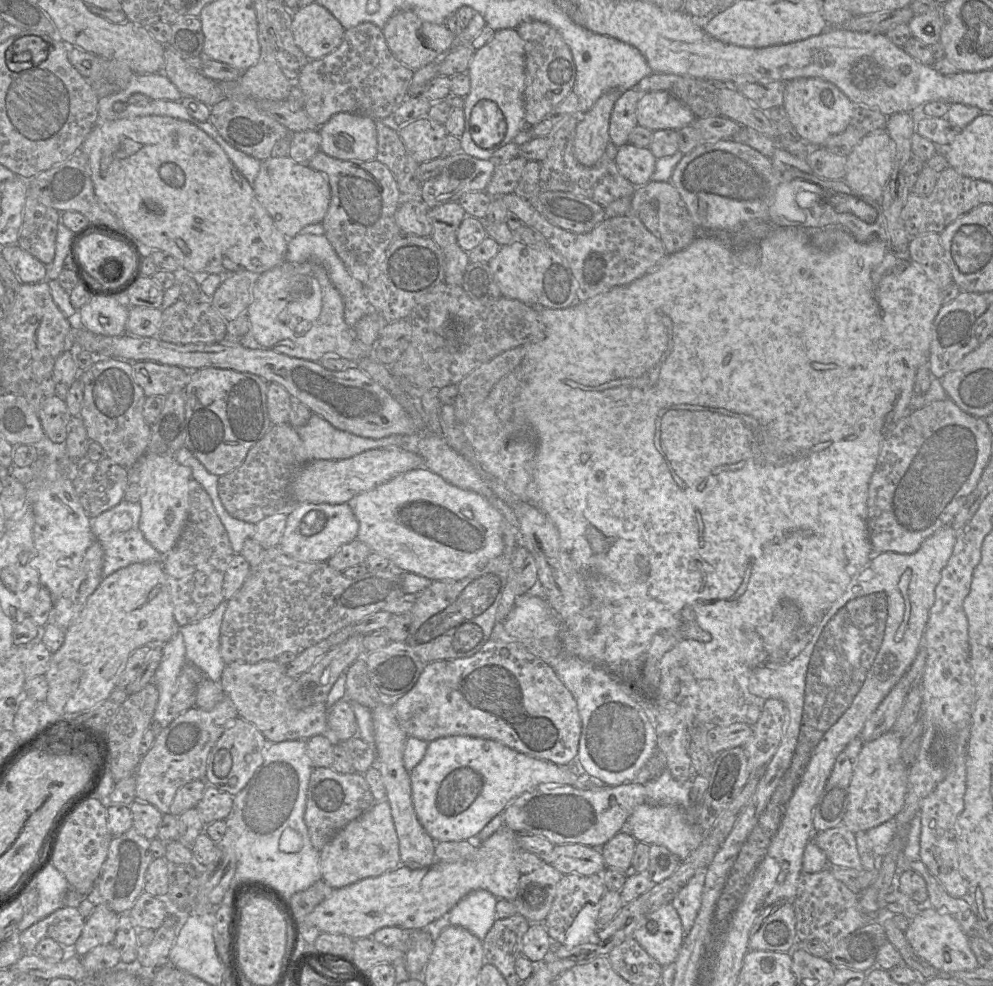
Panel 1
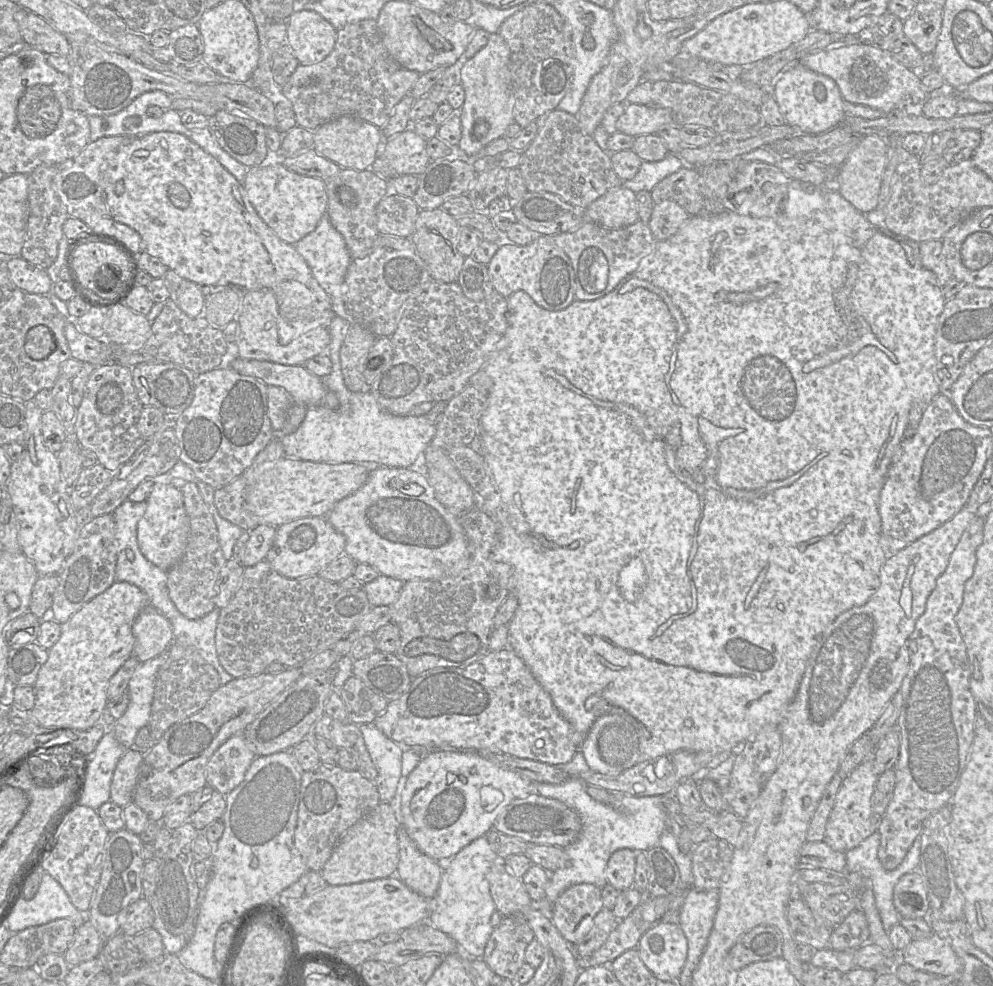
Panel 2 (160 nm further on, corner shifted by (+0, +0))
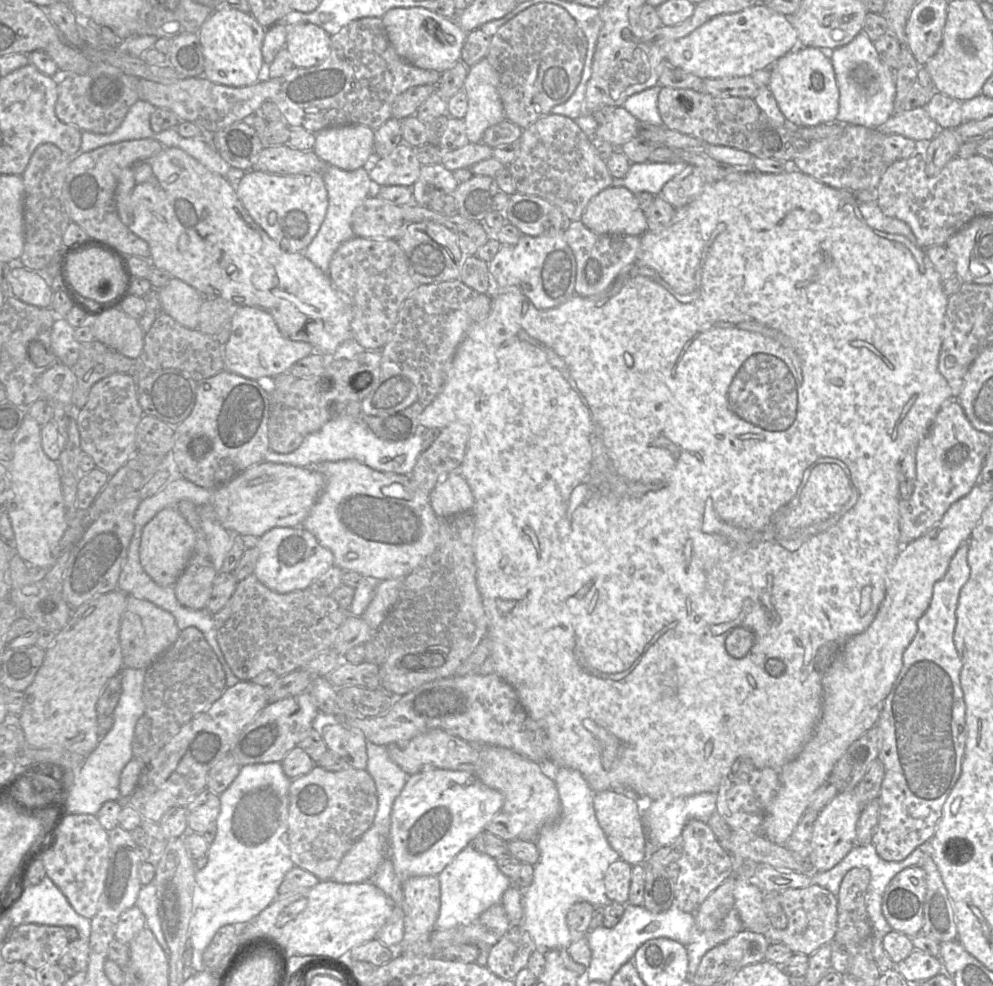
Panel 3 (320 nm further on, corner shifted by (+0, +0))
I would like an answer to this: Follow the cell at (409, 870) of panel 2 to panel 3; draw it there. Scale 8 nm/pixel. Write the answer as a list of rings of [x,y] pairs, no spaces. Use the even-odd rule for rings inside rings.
[[[415,876],[402,882],[405,941],[429,941],[440,911],[438,876]]]

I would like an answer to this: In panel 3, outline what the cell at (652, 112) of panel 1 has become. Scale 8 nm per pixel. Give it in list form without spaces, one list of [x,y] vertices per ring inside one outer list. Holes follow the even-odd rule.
[[[617,107],[609,122],[599,124],[595,141],[608,142],[615,148],[620,148],[636,136],[639,136],[638,120],[624,107]]]

